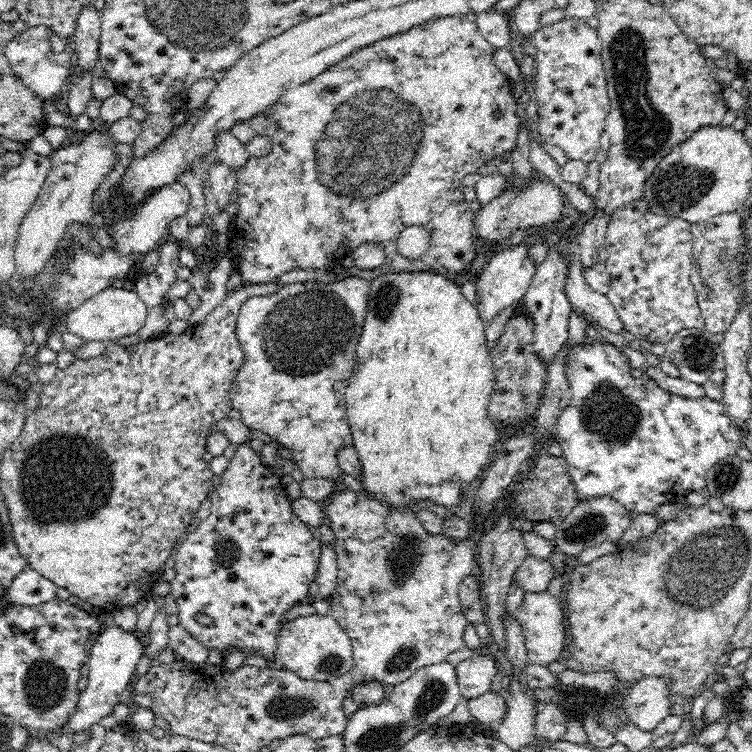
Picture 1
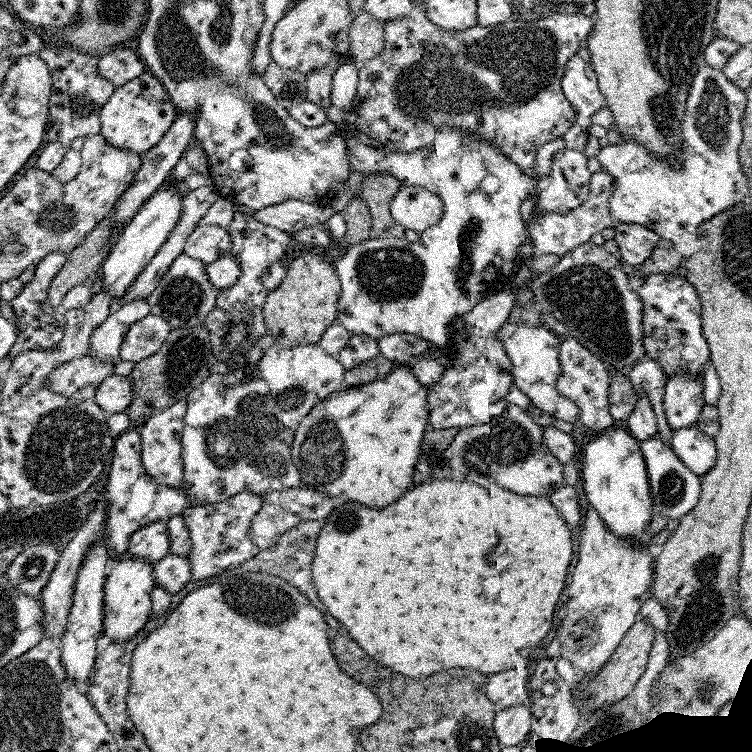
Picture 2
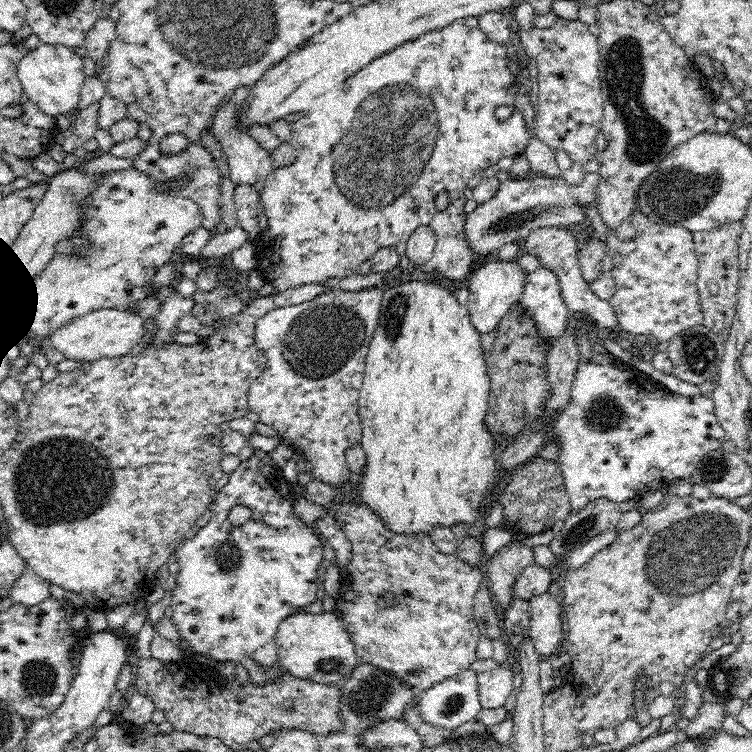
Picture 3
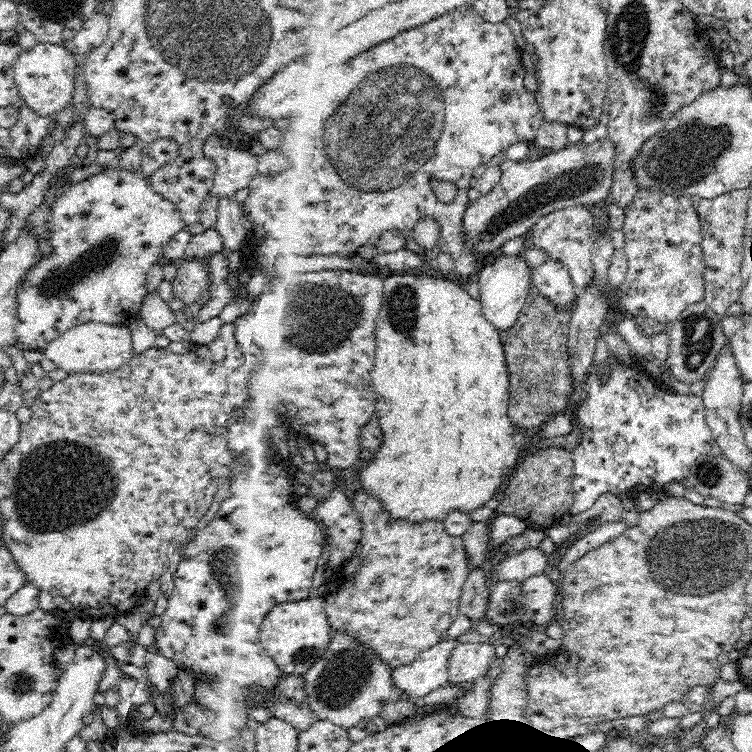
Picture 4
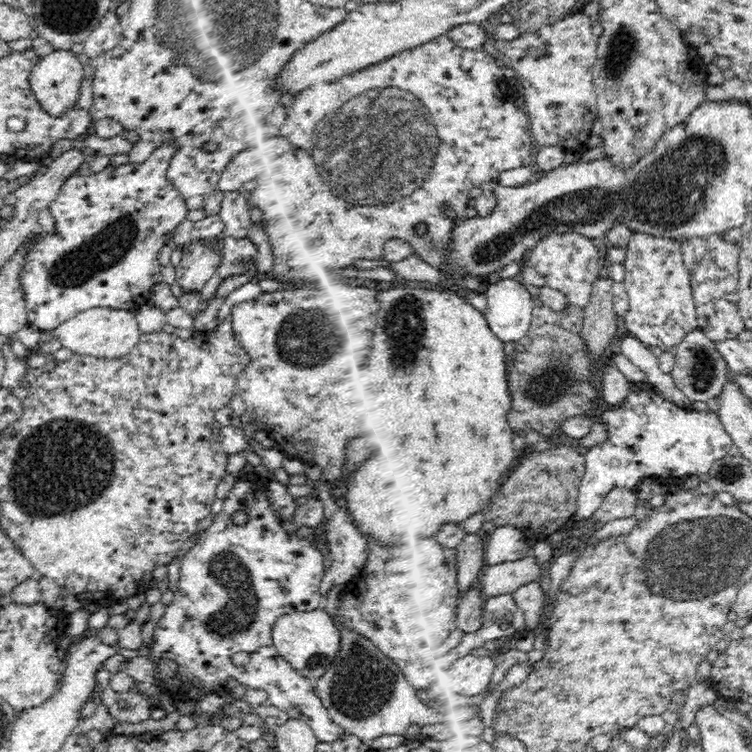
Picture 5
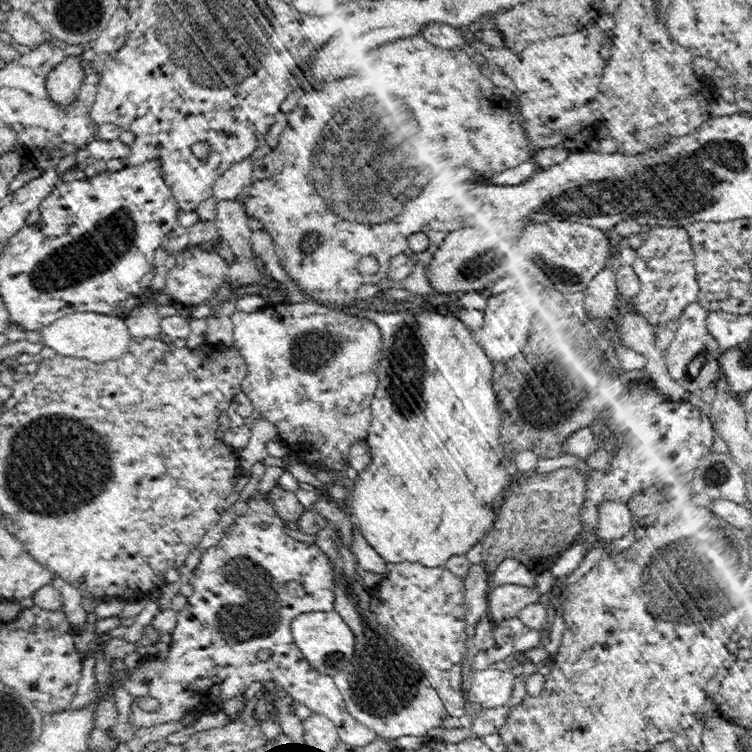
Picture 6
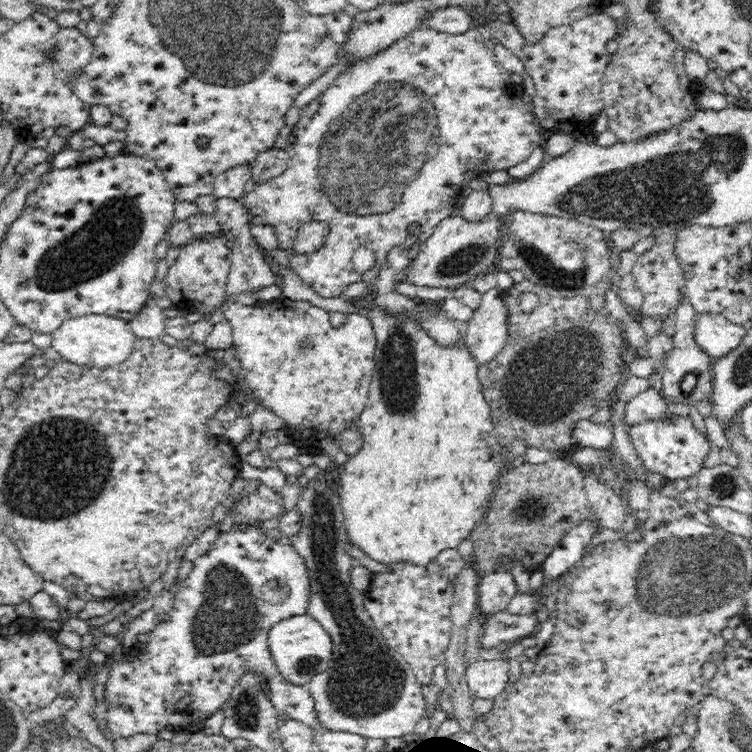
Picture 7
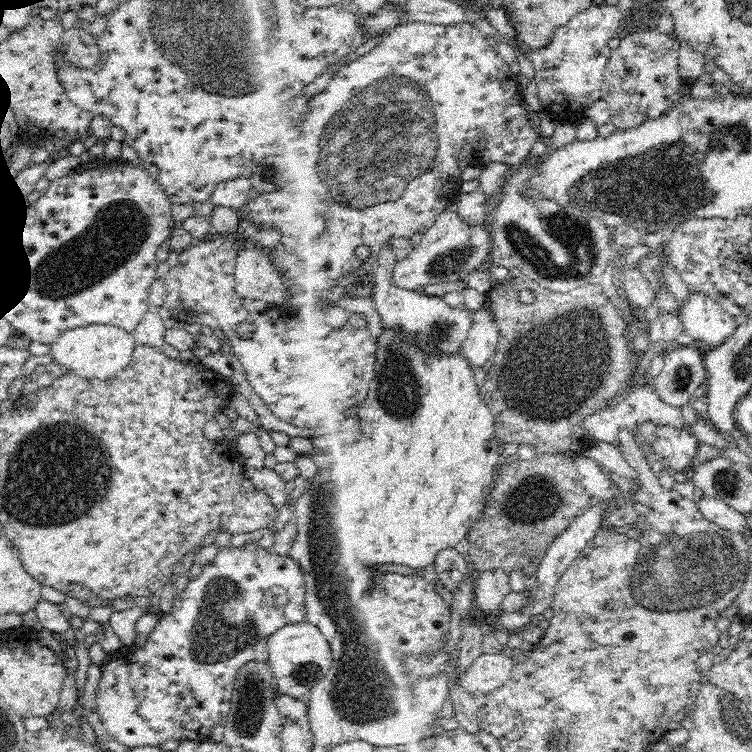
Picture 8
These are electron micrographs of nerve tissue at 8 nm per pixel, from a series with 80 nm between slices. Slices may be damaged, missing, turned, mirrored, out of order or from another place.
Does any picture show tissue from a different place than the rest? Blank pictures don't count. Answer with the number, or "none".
2

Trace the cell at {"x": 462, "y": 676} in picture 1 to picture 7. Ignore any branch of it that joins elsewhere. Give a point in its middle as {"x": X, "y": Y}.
{"x": 487, "y": 680}

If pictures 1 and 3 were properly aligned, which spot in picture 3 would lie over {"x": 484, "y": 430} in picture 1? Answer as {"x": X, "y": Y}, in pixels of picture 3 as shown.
{"x": 484, "y": 438}

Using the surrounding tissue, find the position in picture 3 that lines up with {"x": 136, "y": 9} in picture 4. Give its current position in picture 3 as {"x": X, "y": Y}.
{"x": 146, "y": 5}

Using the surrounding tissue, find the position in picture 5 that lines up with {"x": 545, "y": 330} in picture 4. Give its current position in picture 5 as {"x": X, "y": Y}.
{"x": 551, "y": 342}

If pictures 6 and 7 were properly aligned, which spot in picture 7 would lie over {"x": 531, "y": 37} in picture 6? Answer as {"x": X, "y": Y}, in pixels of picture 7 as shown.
{"x": 543, "y": 21}

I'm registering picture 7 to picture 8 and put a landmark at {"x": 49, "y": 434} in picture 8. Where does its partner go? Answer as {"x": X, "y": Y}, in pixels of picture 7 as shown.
{"x": 48, "y": 428}

